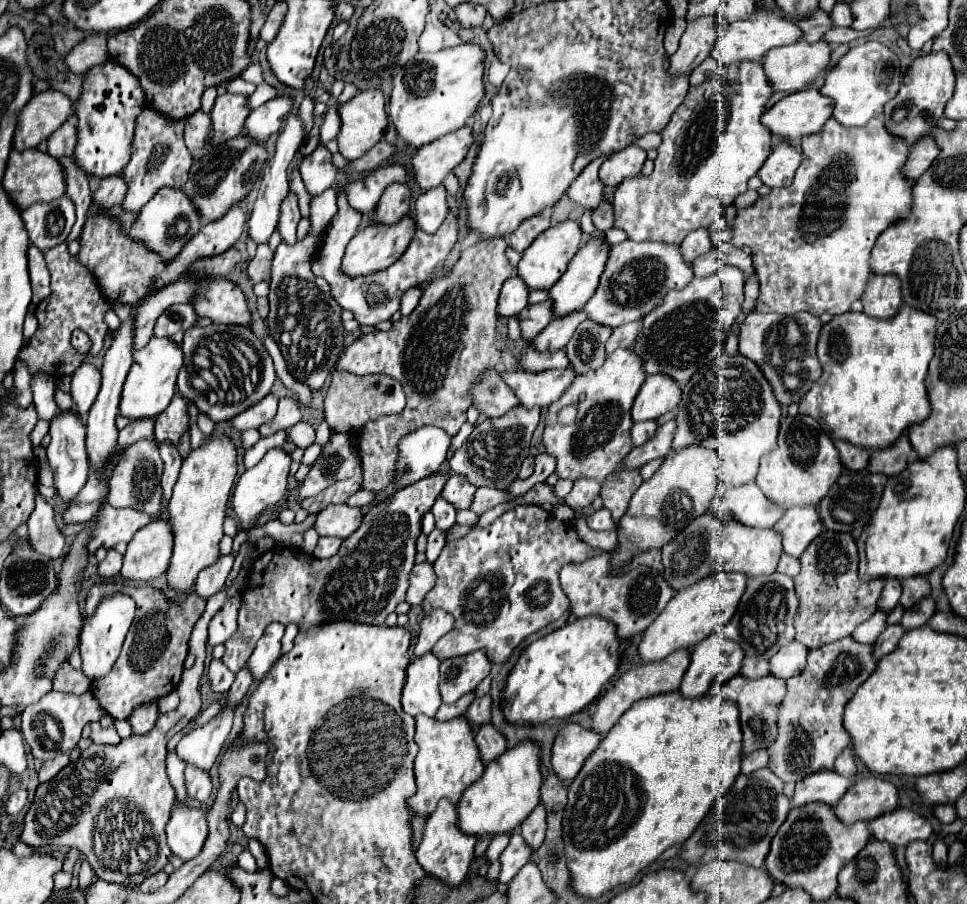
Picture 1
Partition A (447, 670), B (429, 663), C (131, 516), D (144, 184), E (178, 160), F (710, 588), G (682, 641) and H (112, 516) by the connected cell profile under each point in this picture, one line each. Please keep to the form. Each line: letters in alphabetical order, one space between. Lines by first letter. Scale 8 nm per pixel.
A
B
C H
D E
F G

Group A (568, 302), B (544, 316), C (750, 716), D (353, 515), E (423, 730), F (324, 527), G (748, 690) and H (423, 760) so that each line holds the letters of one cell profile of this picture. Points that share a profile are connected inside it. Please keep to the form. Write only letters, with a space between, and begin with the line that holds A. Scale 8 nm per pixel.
A
B
C G
D F
E H

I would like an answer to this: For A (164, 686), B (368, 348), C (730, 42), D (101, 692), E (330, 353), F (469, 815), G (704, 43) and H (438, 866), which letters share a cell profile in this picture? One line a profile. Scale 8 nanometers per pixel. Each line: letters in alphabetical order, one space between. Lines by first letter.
A D
B
C
E
F
G
H

